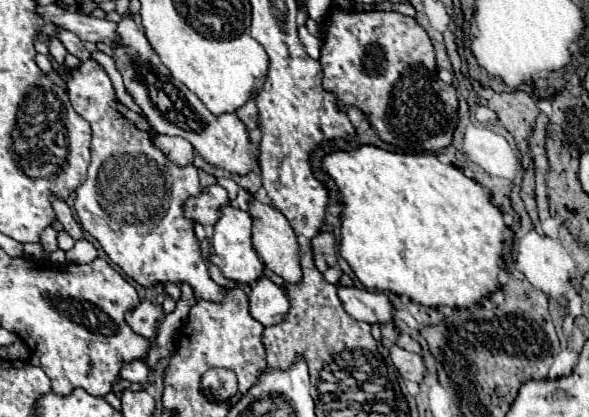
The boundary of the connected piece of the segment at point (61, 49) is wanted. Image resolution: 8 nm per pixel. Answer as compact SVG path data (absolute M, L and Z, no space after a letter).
M52 35L50 41L48 41L48 47L50 47L50 55L60 63L62 67L62 73L66 73L66 67L64 67L64 57L66 57L66 47L62 45L62 41L58 39L58 35Z

